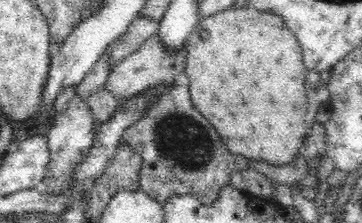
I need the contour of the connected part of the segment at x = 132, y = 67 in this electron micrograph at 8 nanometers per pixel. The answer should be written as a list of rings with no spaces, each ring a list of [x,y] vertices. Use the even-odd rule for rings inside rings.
[[[155,35],[138,47],[138,50],[129,54],[122,62],[113,66],[108,80],[104,82],[104,87],[110,89],[119,100],[130,99],[132,94],[146,90],[150,86],[168,84],[169,87],[172,87],[177,76],[185,72],[186,61],[186,48],[182,47],[179,51],[170,51],[170,49],[166,49],[162,40]]]

